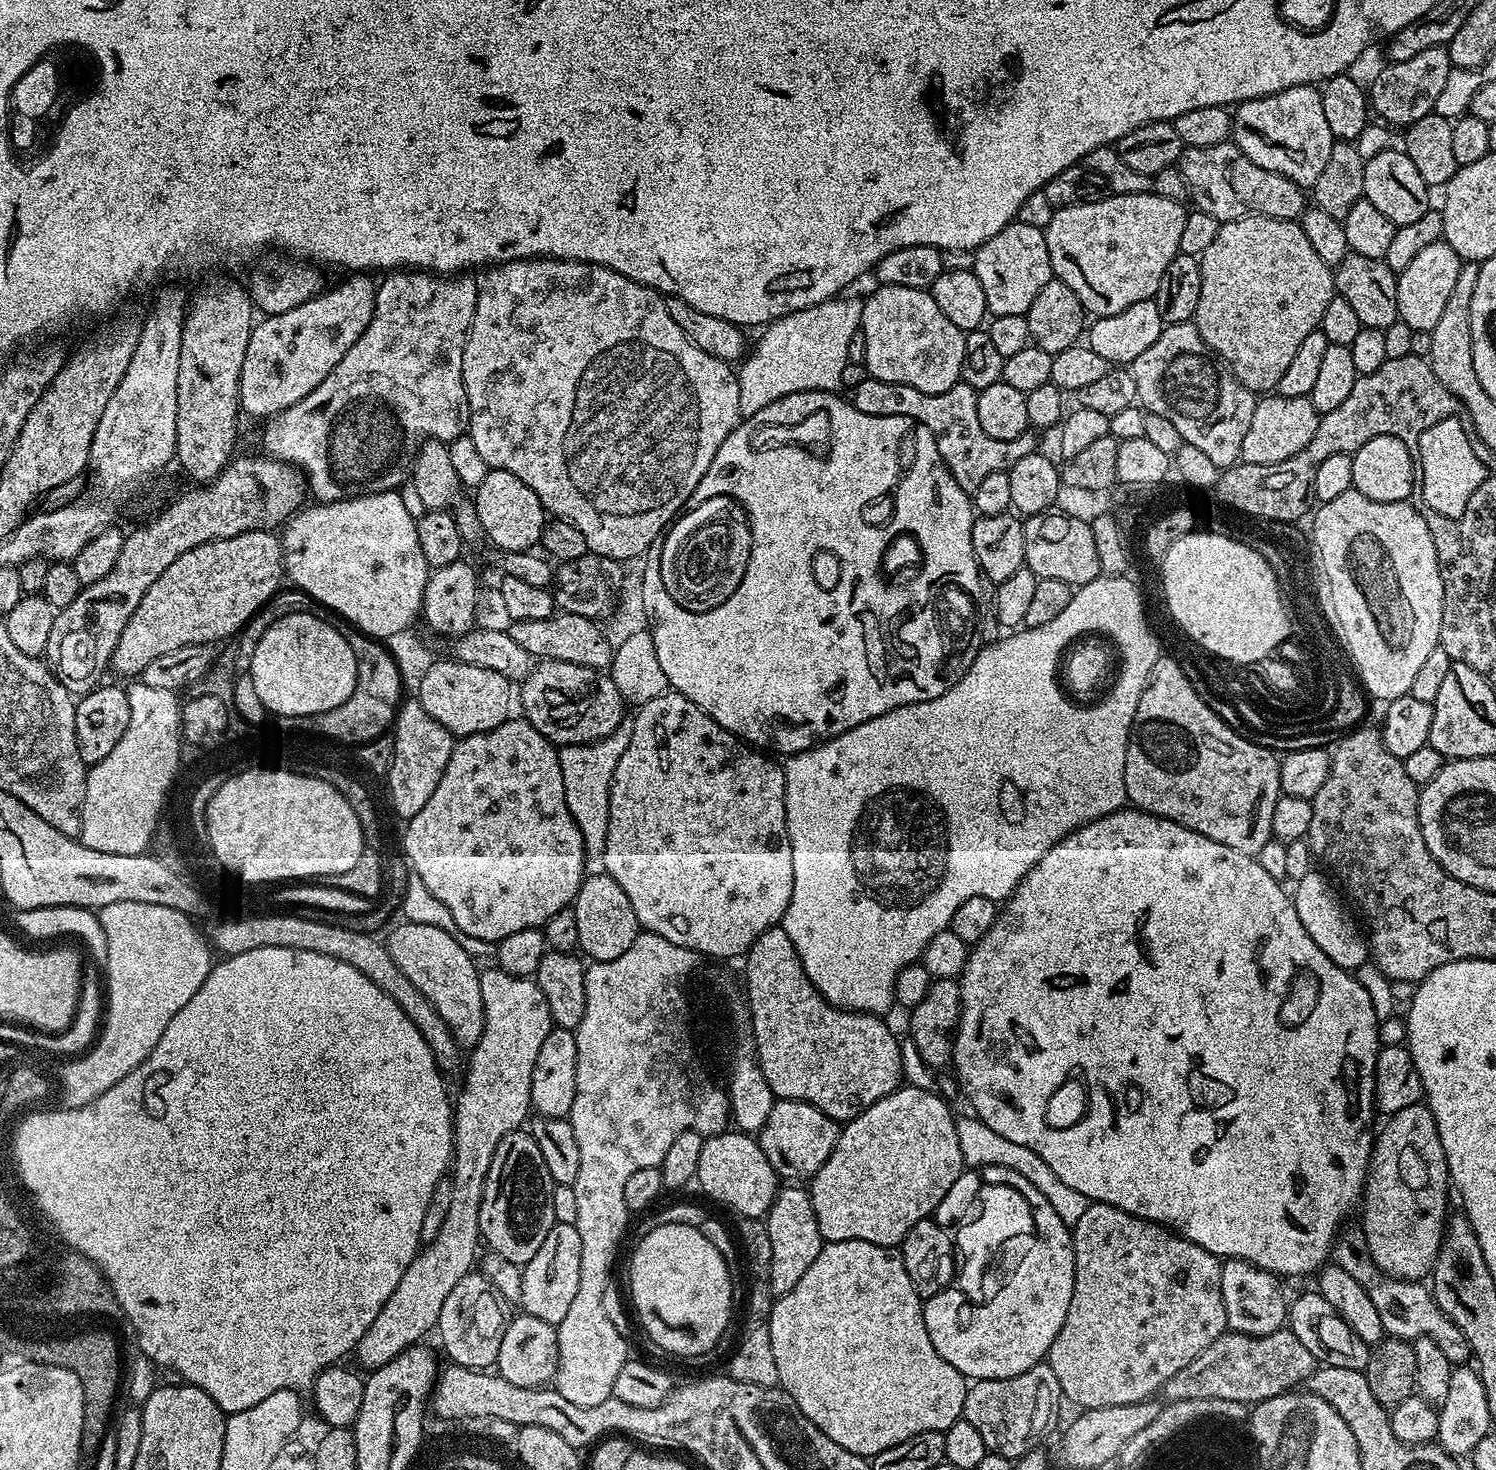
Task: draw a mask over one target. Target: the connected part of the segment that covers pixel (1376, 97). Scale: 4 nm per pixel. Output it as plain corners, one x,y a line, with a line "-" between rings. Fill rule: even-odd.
1447,47
1431,48
1422,50
1422,54
1414,54
1414,58
1406,58
1406,62
1392,62
1387,65
1376,76
1372,88
1370,84
1370,108
1373,113
1376,112
1381,121
1389,125
1402,124
1402,126
1412,125
1424,115
1430,115
1438,105
1438,94
1442,94
1442,86
1446,86
1446,78
1450,78
1452,73
1452,60
1448,57

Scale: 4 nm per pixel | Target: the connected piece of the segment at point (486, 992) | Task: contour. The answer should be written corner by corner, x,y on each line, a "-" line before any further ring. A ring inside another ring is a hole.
498,966
480,972
480,989
484,1003
482,1038
467,1057
466,1071
462,1076
464,1089
461,1090
460,1097
455,1097
454,1100
454,1157
450,1165
450,1210
446,1214
446,1222
442,1222
442,1230
438,1230
433,1240
417,1252
414,1262
406,1266
406,1274
402,1274
398,1290
394,1290
394,1294
386,1298
382,1310
378,1310
378,1318
370,1322
366,1334
362,1334
362,1338
356,1344
354,1357
356,1356
357,1362
361,1364
359,1367
364,1370
380,1368
386,1362
390,1362
410,1345
421,1343
425,1339
424,1335
439,1325
442,1306
446,1303
450,1290
454,1290
454,1286
458,1286
458,1282
462,1282
462,1278
473,1271
478,1260
476,1247
481,1247
482,1244
478,1214
494,1150
498,1150
498,1142
502,1142
506,1133
517,1131
523,1125
520,1123
524,1119
529,1119
528,1112
530,1113
532,1108
530,1082
534,1074
534,1062
538,1062
538,1050
542,1050
542,1042
546,1042
546,1034
550,1034
554,1026
550,1006
546,1006
546,998
536,985
535,979
503,972

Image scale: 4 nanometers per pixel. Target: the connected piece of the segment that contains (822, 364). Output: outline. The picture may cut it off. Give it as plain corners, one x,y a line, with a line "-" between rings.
845,295
810,306
806,310
798,310
794,314
786,314
763,329
756,349
743,357
738,368
738,406
741,417
758,414
770,402
778,402
778,398
786,398
799,392
836,392
842,385
842,369
848,365
850,354
850,338
861,331
864,319
864,300

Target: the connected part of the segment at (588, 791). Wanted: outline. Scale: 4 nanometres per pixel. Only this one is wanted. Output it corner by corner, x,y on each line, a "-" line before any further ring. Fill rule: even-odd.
626,714
618,726
604,738
595,740
594,743
570,744
569,752
562,748
558,750
567,808
575,818
579,832
583,834
585,853
589,857
601,857
605,850
606,830
609,829
609,788
618,761
630,744
634,720
633,715

